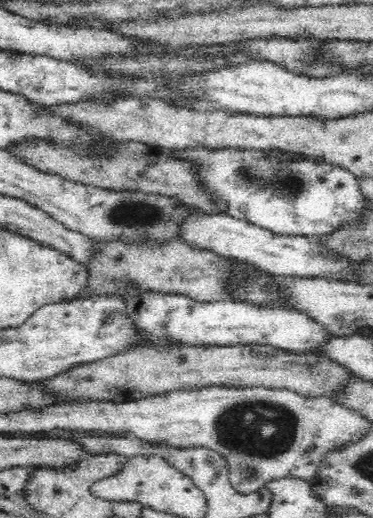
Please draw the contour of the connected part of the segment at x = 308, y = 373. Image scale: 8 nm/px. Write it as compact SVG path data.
M140 345L118 355L110 355L92 363L74 366L68 371L59 373L49 380L35 382L43 385L47 391L57 393L66 399L89 397L92 400L111 400L112 402L138 401L155 395L162 395L176 390L196 390L208 386L237 386L238 388L266 386L268 389L290 389L306 397L331 397L336 389L344 387L351 373L326 358L312 353L295 354L273 345L233 345L233 346L184 346L171 345L157 347Z

